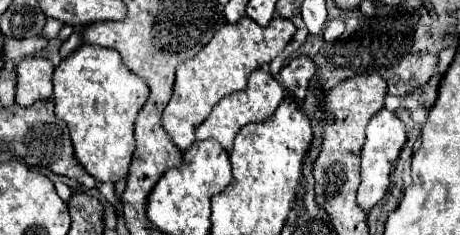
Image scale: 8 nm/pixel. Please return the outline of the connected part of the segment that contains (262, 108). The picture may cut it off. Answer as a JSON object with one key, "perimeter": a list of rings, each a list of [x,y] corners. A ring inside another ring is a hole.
{"perimeter":[[[257,69],[257,71],[251,73],[249,83],[247,83],[247,87],[245,87],[243,91],[237,91],[237,93],[231,93],[231,95],[223,97],[223,99],[213,107],[211,115],[197,127],[195,137],[197,137],[197,141],[203,141],[203,139],[213,137],[213,139],[217,139],[227,151],[231,151],[231,149],[233,149],[233,139],[235,139],[235,135],[239,133],[239,129],[245,127],[247,123],[259,123],[259,121],[269,119],[269,117],[275,113],[275,109],[279,107],[279,103],[283,101],[283,97],[285,97],[285,89],[277,83],[277,79],[275,79],[271,73],[267,73],[267,71],[263,71],[263,69]]]}

